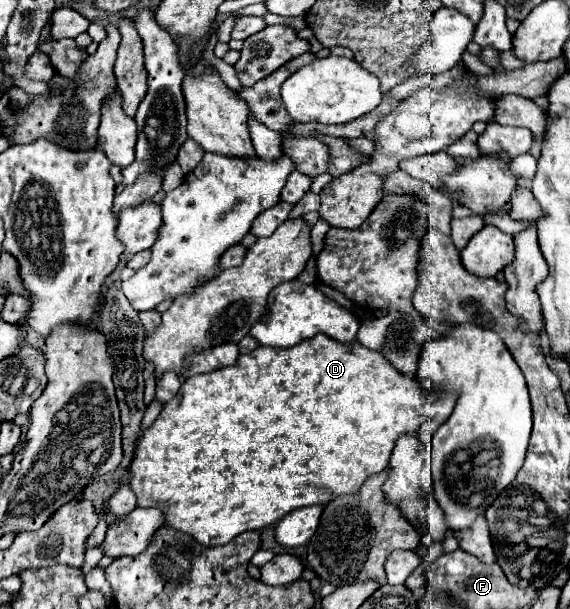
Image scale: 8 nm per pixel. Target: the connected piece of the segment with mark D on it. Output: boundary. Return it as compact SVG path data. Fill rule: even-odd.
M320 334L320 336L314 336L312 340L302 340L300 344L296 344L296 348L288 348L288 350L258 346L250 354L242 354L234 366L220 368L216 372L198 374L198 376L184 380L184 384L180 386L180 392L178 392L178 406L176 406L176 396L170 402L166 402L162 406L162 412L156 418L156 422L150 428L146 428L142 432L140 440L136 442L134 458L128 468L130 490L136 494L140 508L160 508L164 512L166 526L192 536L202 546L208 546L208 548L224 546L246 530L262 530L266 526L272 526L276 520L280 520L290 510L296 510L302 506L312 506L312 504L328 504L330 500L334 500L340 494L354 494L368 476L378 474L388 466L390 452L392 452L394 442L400 434L418 432L420 424L424 424L428 420L441 425L453 411L457 398L458 394L455 392L424 391L420 388L420 380L416 380L416 378L412 380L412 378L400 374L378 352L362 348L358 342L352 346L344 346L336 340L330 340L328 336Z

